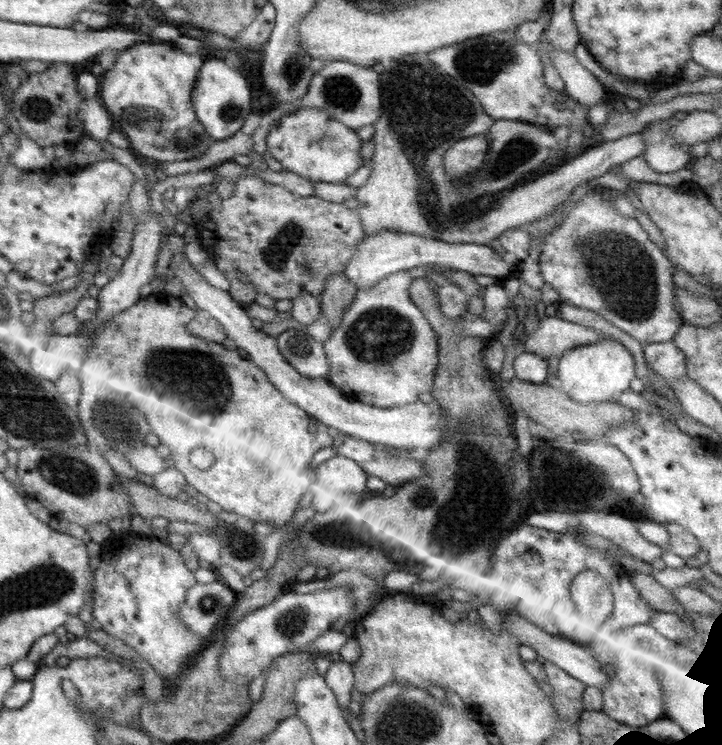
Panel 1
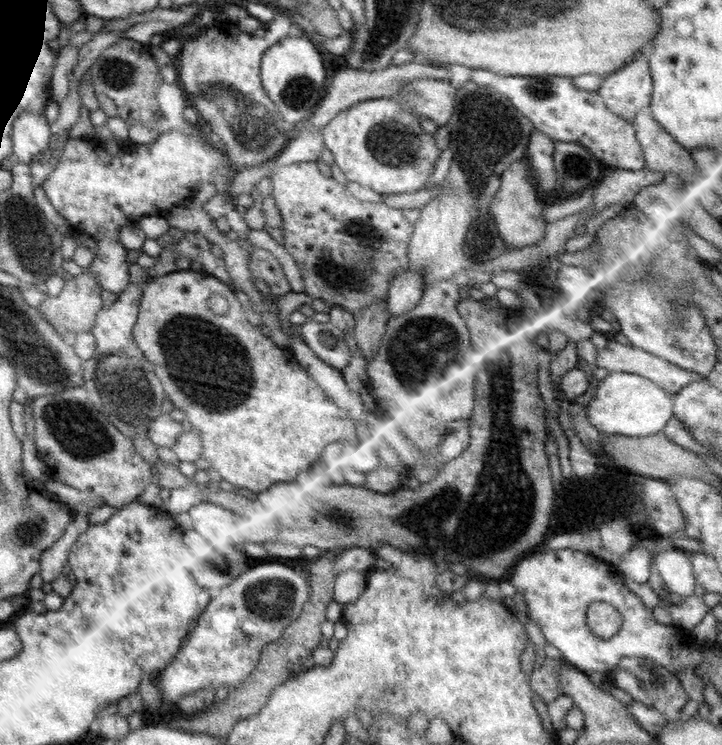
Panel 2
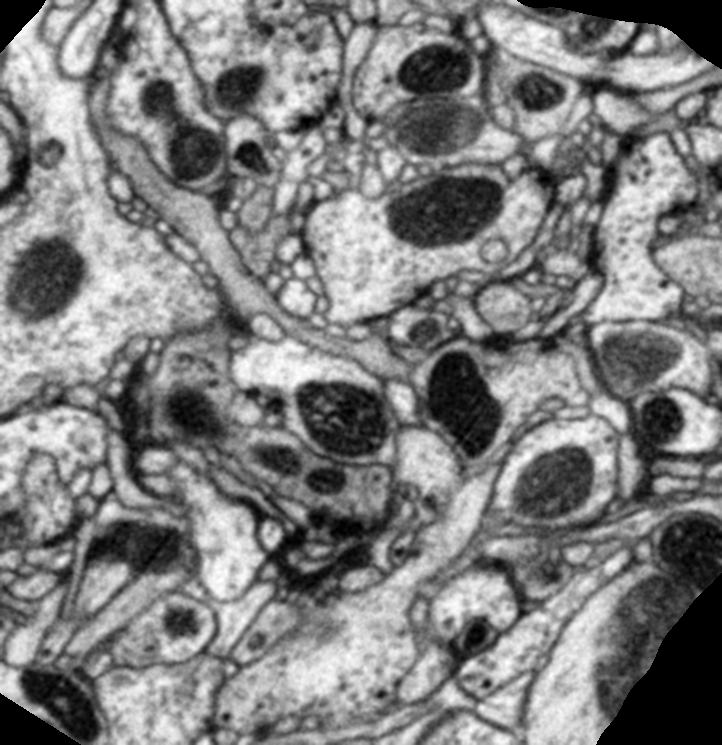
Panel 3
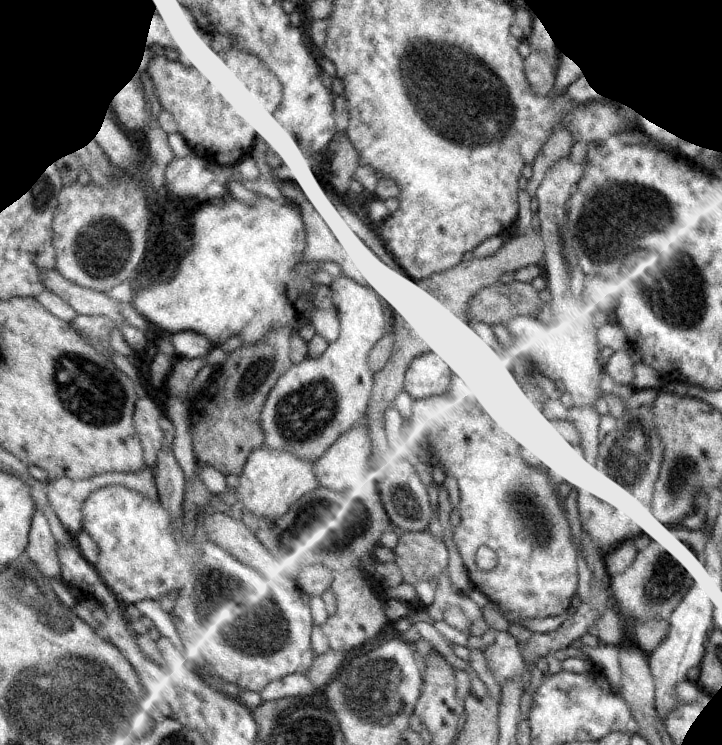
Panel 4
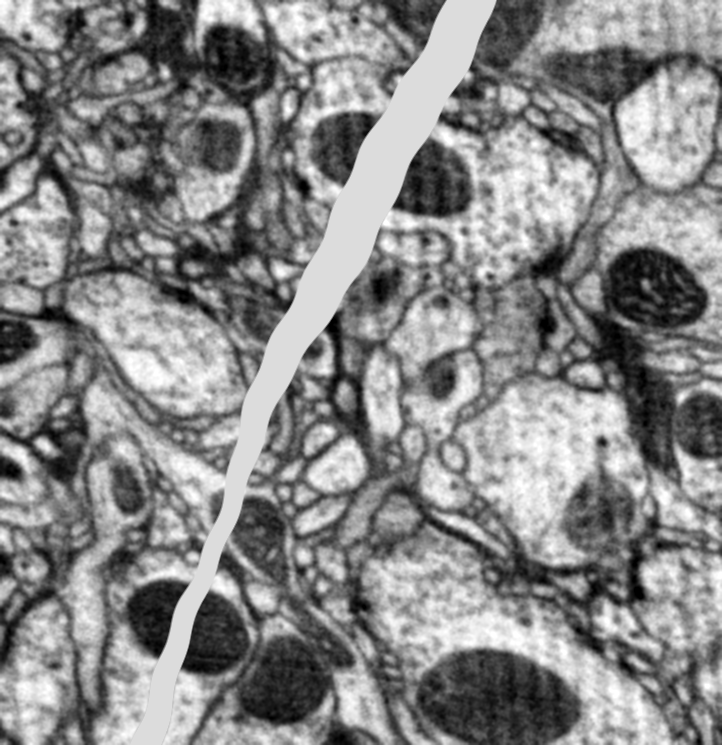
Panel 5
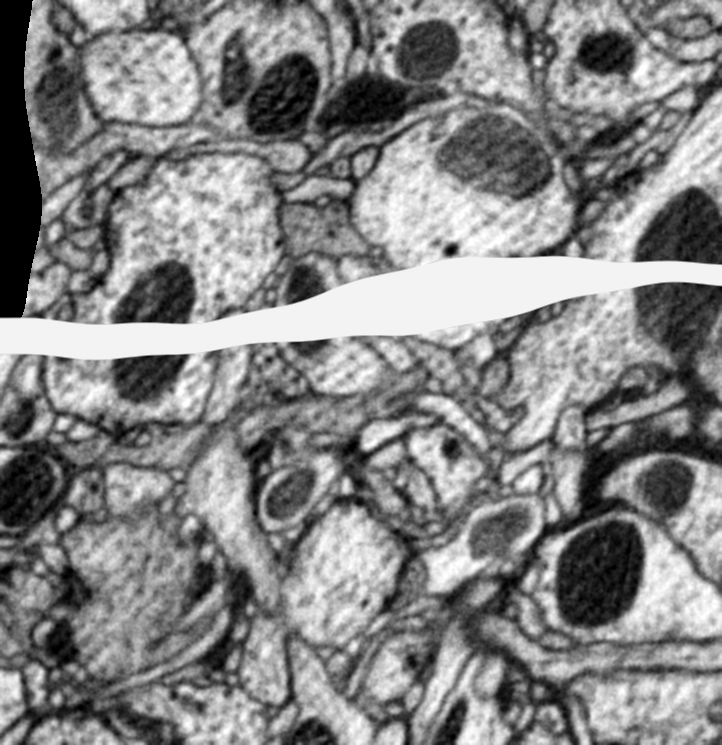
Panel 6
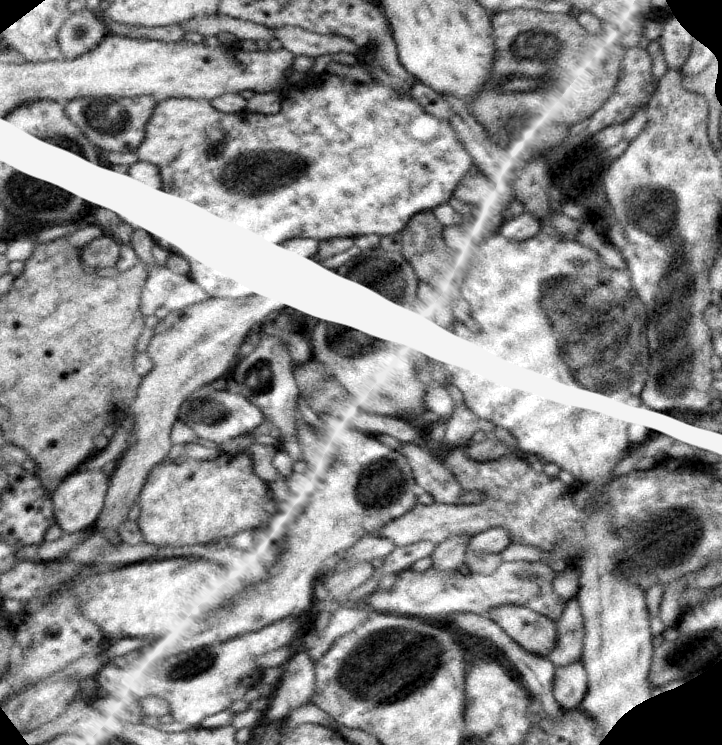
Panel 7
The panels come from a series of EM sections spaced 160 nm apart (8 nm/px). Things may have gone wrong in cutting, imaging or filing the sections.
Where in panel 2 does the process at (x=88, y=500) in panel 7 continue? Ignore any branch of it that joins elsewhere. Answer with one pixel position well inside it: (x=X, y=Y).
(x=260, y=419)

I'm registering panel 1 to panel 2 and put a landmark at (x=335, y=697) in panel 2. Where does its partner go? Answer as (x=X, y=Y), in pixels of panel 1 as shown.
(x=356, y=715)

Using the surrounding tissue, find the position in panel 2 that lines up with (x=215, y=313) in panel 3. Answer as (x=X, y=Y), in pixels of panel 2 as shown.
(x=401, y=520)

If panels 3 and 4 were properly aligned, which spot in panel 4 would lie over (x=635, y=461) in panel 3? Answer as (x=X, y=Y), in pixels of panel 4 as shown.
(x=274, y=700)

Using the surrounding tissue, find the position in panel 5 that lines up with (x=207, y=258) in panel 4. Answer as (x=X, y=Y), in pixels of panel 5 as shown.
(x=611, y=453)

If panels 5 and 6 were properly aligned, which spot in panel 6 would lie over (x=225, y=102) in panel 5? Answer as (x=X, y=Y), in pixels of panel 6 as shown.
(x=87, y=501)

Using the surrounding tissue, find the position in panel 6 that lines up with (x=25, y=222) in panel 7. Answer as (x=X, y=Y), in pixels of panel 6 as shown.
(x=20, y=523)

